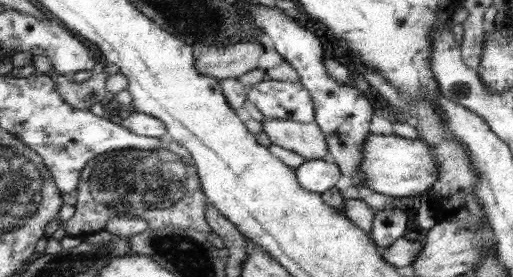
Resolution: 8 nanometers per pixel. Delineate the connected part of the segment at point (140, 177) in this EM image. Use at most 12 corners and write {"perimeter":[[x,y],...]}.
{"perimeter":[[116,149],[84,168],[67,236],[111,218],[210,233],[194,166]]}

